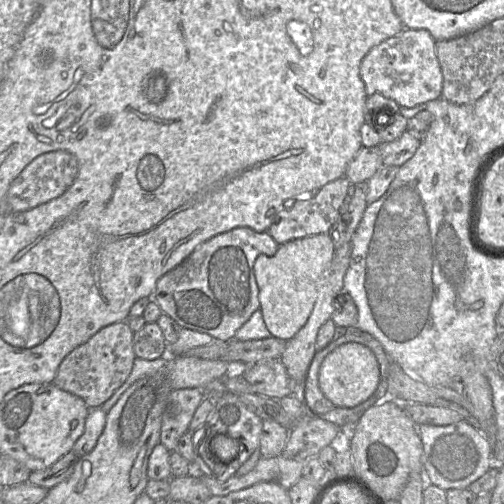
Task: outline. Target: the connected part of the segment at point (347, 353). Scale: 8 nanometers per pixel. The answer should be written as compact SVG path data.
M349 342L329 353L321 363L319 387L324 396L337 407L355 407L365 402L376 391L380 369L375 354L365 345Z

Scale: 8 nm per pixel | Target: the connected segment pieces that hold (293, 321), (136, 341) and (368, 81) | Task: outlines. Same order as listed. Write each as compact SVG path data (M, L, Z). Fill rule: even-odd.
M328 233L295 239L279 245L272 257L260 255L254 263L260 310L270 334L285 342L292 339L307 322L317 299L320 281L334 255Z
M147 322L139 331L133 333L133 349L136 357L146 360L166 355L167 343L156 322Z
M404 28L397 35L371 48L360 64L360 77L367 97L380 93L406 108L441 97L443 76L435 42L425 29Z

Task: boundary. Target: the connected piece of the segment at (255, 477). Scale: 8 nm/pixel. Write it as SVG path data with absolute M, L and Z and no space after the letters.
M283 455L272 458L261 457L256 466L242 477L234 475L227 481L220 482L211 474L200 474L200 476L212 496L226 496L261 482L276 483L285 489L290 489L302 477L304 462Z

